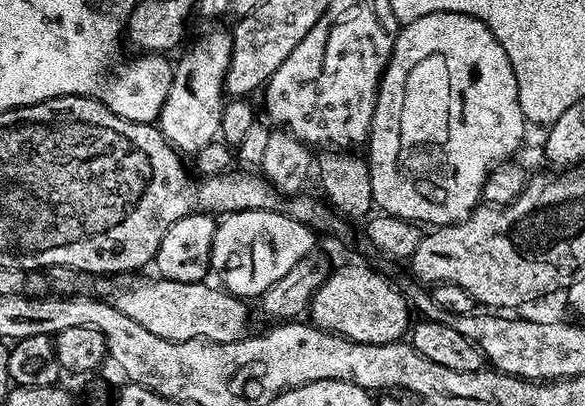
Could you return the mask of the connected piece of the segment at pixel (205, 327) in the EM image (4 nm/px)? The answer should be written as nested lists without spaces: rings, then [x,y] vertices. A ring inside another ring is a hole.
[[[51,267],[48,271],[48,283],[54,287],[62,297],[90,297],[98,296],[109,301],[120,313],[132,317],[139,325],[144,325],[148,333],[156,333],[156,337],[164,337],[164,341],[192,341],[193,339],[206,339],[210,343],[231,343],[243,338],[246,331],[247,304],[241,298],[235,297],[217,286],[209,287],[209,282],[185,283],[172,281],[161,277],[149,279],[146,273],[127,273],[114,278],[95,277],[85,271],[74,271],[71,267]]]

